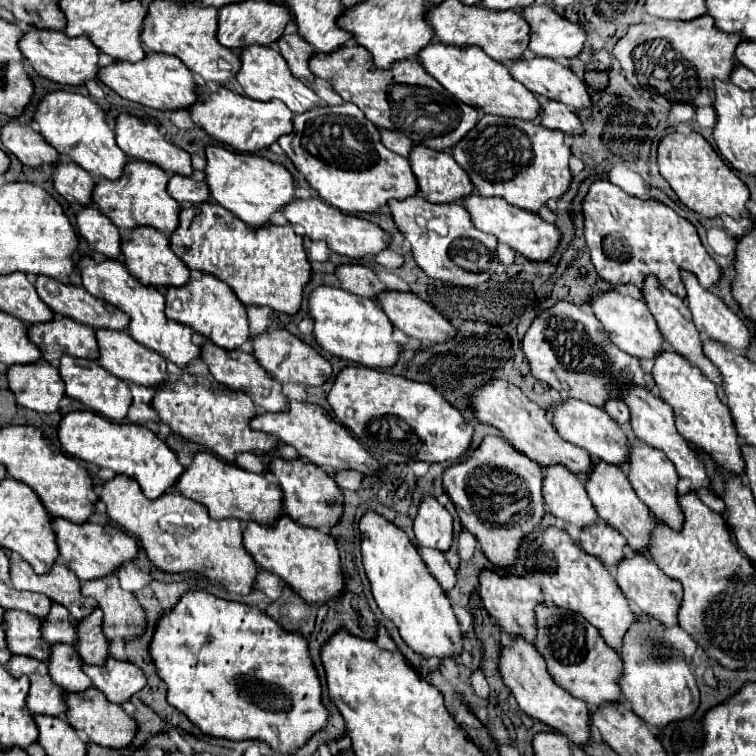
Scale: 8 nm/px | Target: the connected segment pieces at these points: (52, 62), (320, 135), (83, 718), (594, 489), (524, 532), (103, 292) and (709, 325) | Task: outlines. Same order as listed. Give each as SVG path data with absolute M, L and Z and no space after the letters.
M29 28L25 38L19 42L19 48L31 64L31 68L41 78L47 78L63 86L83 86L89 80L97 80L99 50L89 42L89 38L67 38L65 32Z
M349 102L343 106L323 106L323 108L313 108L305 114L297 114L293 118L293 132L281 136L279 146L291 158L295 168L307 178L311 188L315 188L327 204L349 214L375 214L391 198L403 200L407 196L417 194L419 190L409 160L387 150L381 144L381 132L365 118L365 114L355 104Z
M89 688L81 694L67 694L65 702L69 706L67 710L67 722L81 734L85 734L91 742L105 746L105 748L113 748L113 750L121 750L121 748L129 748L139 726L135 722L133 716L129 716L127 712L123 712L123 708L119 704L113 704L105 698L105 694L101 694L101 690L97 688Z
M597 462L593 466L591 476L585 482L585 488L589 492L589 498L599 514L599 518L609 522L609 526L613 526L617 532L621 532L627 538L627 544L631 546L633 552L647 554L649 552L649 538L651 538L651 532L653 532L657 520L653 518L651 510L637 498L625 472L619 466Z
M485 436L467 460L445 470L445 492L457 508L463 528L477 538L479 548L493 566L515 566L521 542L541 528L541 518L545 516L541 480L543 468L497 436Z
M81 258L77 262L77 266L83 274L83 288L89 290L89 294L103 298L105 302L109 302L111 306L117 306L131 318L127 332L139 344L165 356L169 362L175 362L179 368L187 368L187 364L191 360L199 358L201 348L197 344L193 344L193 340L191 340L193 330L189 330L189 326L169 320L165 316L165 296L159 290L155 290L153 286L143 286L141 282L137 282L137 278L133 278L129 274L129 270L125 270L121 260L97 262L93 258Z
M685 272L683 278L687 288L687 304L701 338L709 338L737 350L747 350L751 342L747 324L735 312L731 312L723 300L705 290L697 278L693 278L693 274Z

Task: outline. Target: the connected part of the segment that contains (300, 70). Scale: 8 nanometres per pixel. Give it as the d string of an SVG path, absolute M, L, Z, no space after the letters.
M293 34L293 36L283 36L277 42L277 48L279 48L281 56L287 60L293 76L313 82L313 74L307 64L309 64L309 58L315 54L315 48L309 42L301 40L297 34Z

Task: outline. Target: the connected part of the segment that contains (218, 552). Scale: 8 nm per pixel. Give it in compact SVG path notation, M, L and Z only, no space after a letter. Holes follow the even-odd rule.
M117 476L115 480L105 482L103 490L101 490L101 502L107 506L107 514L113 522L117 522L119 526L123 526L131 536L135 536L141 544L141 548L147 552L149 560L171 574L179 574L179 572L193 572L193 574L201 574L207 576L209 580L219 582L225 590L229 592L237 592L237 594L249 594L259 566L255 564L253 556L243 548L243 524L235 518L227 518L227 520L217 520L217 532L215 532L215 554L213 554L213 544L203 546L205 538L213 538L213 530L209 528L201 528L201 524L205 520L213 522L211 518L207 518L207 510L205 506L187 500L185 496L173 492L173 494L163 494L157 500L149 500L145 498L145 494L141 492L141 488L137 486L137 482L129 476ZM163 516L181 516L181 524L191 528L185 530L181 526L171 526L171 530L163 530L159 526Z

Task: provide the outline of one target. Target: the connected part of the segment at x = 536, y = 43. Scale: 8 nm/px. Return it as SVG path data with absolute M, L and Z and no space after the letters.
M527 6L521 10L531 26L529 50L541 58L577 58L585 44L585 30L567 18L555 14L549 6Z

